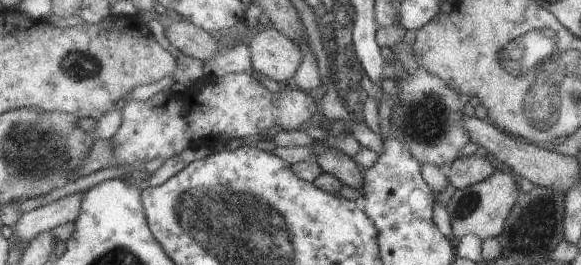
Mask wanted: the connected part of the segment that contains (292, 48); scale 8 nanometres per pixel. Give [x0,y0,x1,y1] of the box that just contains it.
[248,25,302,84]

